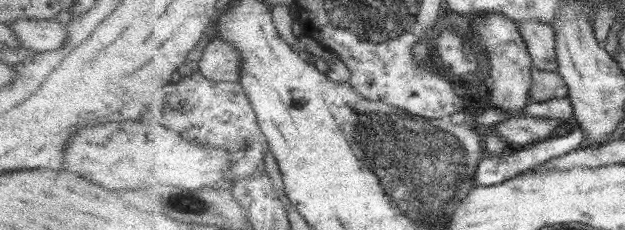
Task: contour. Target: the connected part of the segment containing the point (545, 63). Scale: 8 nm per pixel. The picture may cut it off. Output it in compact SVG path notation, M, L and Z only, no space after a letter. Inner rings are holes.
M526 20L519 24L520 33L526 41L534 66L540 70L558 72L556 30L550 24L538 20Z

